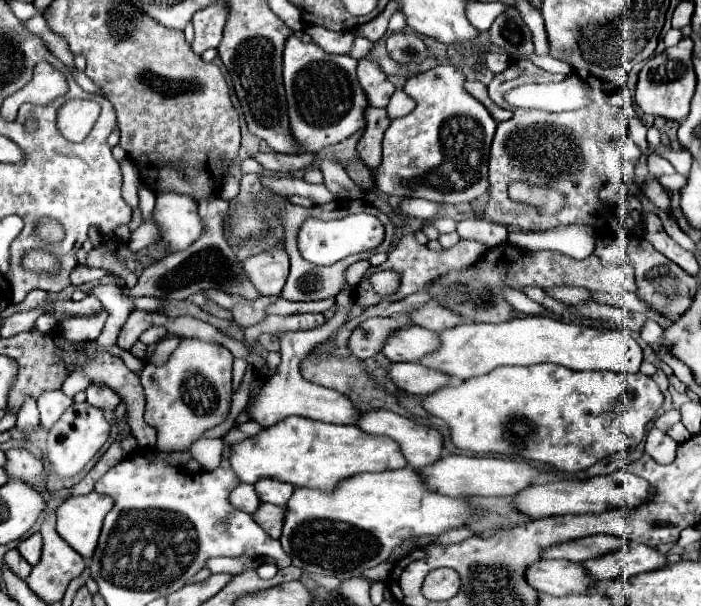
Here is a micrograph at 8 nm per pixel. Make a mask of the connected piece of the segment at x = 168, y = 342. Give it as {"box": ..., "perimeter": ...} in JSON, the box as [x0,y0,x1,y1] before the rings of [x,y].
{"box":[150,337,178,361],"perimeter":[[[164,337],[162,341],[158,341],[158,345],[156,345],[156,349],[154,349],[154,353],[152,353],[152,357],[150,357],[150,361],[166,361],[166,357],[176,349],[176,345],[178,345],[178,337]]]}

